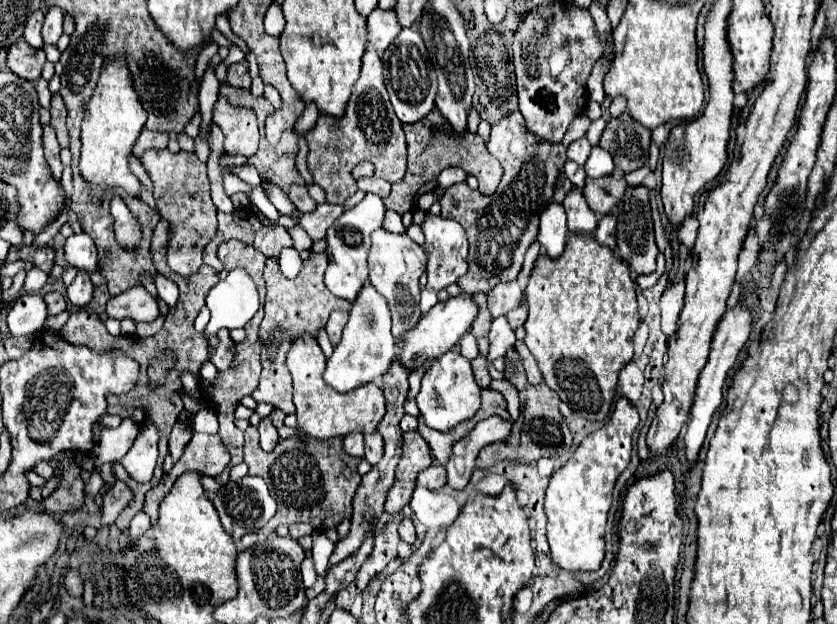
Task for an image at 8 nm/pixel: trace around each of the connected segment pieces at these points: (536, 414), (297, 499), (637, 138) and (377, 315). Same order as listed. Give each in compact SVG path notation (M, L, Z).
M508 369L506 373L508 373L508 379L514 383L514 387L520 393L522 415L518 419L518 427L514 427L514 433L504 443L494 443L480 451L476 467L492 467L500 459L520 459L522 463L532 463L532 461L538 461L540 457L566 455L572 445L572 435L558 409L560 399L556 397L556 393L552 393L552 389L548 389L548 385L544 385L544 383L540 383L536 387L526 383L522 369L514 369L514 371Z
M248 427L244 435L244 463L248 465L248 475L262 477L278 503L276 515L262 529L264 535L270 535L278 525L308 523L314 529L326 531L338 527L344 519L352 519L352 499L362 481L356 467L362 457L348 455L342 447L342 437L316 441L300 433L298 437L280 439L274 451L266 453L258 443L256 427Z
M622 113L620 117L612 117L608 121L600 147L612 155L616 169L622 175L632 173L648 161L650 129L644 129L644 125L632 121L630 113Z
M364 285L352 303L350 319L342 331L342 339L334 347L334 353L326 363L324 381L340 393L346 393L346 391L356 389L358 385L376 381L390 369L394 361L394 355L396 355L394 343L396 339L390 333L388 301L376 289L372 289L372 285Z

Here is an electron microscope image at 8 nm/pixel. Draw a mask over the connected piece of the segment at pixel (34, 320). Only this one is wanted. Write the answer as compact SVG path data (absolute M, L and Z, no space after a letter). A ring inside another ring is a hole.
M22 295L8 311L8 327L14 337L34 335L42 329L48 317L48 307L42 295Z

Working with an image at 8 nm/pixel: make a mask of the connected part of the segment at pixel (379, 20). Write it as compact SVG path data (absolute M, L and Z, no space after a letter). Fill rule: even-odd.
M374 9L366 19L366 49L384 51L402 31L394 9Z

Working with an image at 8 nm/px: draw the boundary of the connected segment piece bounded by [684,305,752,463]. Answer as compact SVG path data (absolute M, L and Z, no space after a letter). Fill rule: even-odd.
M736 305L732 309L728 309L724 313L724 317L720 319L720 325L716 327L714 339L712 339L712 349L710 349L710 357L708 363L704 365L700 379L698 379L698 387L696 387L696 397L694 397L694 405L692 405L692 421L688 425L688 431L684 435L684 443L686 443L686 457L688 463L696 461L696 455L704 443L704 435L708 431L708 425L712 421L712 415L716 413L716 409L722 403L722 387L726 381L728 371L734 367L736 357L740 353L740 349L746 345L748 337L750 337L750 329L752 329L752 317L750 311L742 305Z

